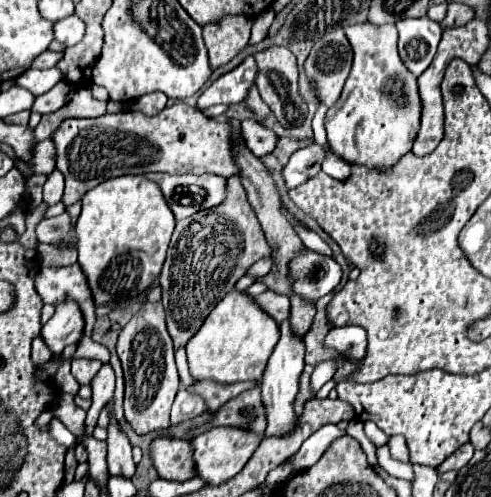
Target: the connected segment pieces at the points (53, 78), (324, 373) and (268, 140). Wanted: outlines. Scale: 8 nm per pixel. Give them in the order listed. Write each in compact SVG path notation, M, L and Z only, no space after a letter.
M51 67L51 69L29 69L21 77L17 77L17 85L29 89L33 95L47 93L59 81L61 81L61 71L57 67Z
M323 361L323 363L319 363L315 367L313 375L311 375L311 387L313 387L313 391L317 393L329 379L333 379L335 371L337 371L337 363L335 361Z
M245 119L241 123L241 133L245 137L245 143L249 147L249 151L255 157L263 157L267 153L273 153L279 137L265 125L253 121L253 119Z

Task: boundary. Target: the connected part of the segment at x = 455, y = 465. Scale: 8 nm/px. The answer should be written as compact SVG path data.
M467 443L467 445L463 445L463 447L459 447L451 457L447 457L439 467L437 467L437 471L439 473L445 473L445 471L451 471L451 469L455 469L455 471L459 471L461 467L465 467L467 463L469 463L469 459L473 457L473 445L471 443Z

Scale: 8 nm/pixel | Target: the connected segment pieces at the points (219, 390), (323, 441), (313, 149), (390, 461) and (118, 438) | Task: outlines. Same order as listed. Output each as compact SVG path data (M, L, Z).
M197 381L197 385L189 387L187 391L205 397L211 413L215 413L229 399L237 397L239 393L243 393L247 389L253 389L255 385L259 385L259 381L255 381L255 383L235 383L235 385L221 385L221 383L213 383L213 381Z
M325 425L319 431L315 431L301 445L301 449L293 457L289 457L289 461L293 461L293 465L295 465L295 471L301 471L301 469L305 471L307 467L313 467L323 457L323 453L333 445L333 441L343 435L345 435L345 431L341 431L337 425Z
M311 143L309 147L299 149L289 159L289 163L283 167L283 177L287 181L287 187L293 189L297 185L303 185L307 179L315 177L321 171L321 163L325 159L325 147Z
M387 445L377 447L377 461L379 461L379 465L381 465L389 475L399 477L399 479L405 479L405 481L415 481L413 467L411 467L409 463L401 463L401 461L393 459Z
M111 413L111 425L109 425L107 431L109 431L109 437L107 437L109 475L131 479L133 473L135 473L135 463L133 463L133 457L131 457L131 445L127 441L125 433L117 427L113 413Z

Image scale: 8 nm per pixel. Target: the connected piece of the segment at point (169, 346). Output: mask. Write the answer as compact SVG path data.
M145 301L139 313L125 325L117 341L117 355L123 365L125 421L137 435L169 429L169 411L179 389L179 375L173 359L173 341L165 329L165 311L161 301Z

